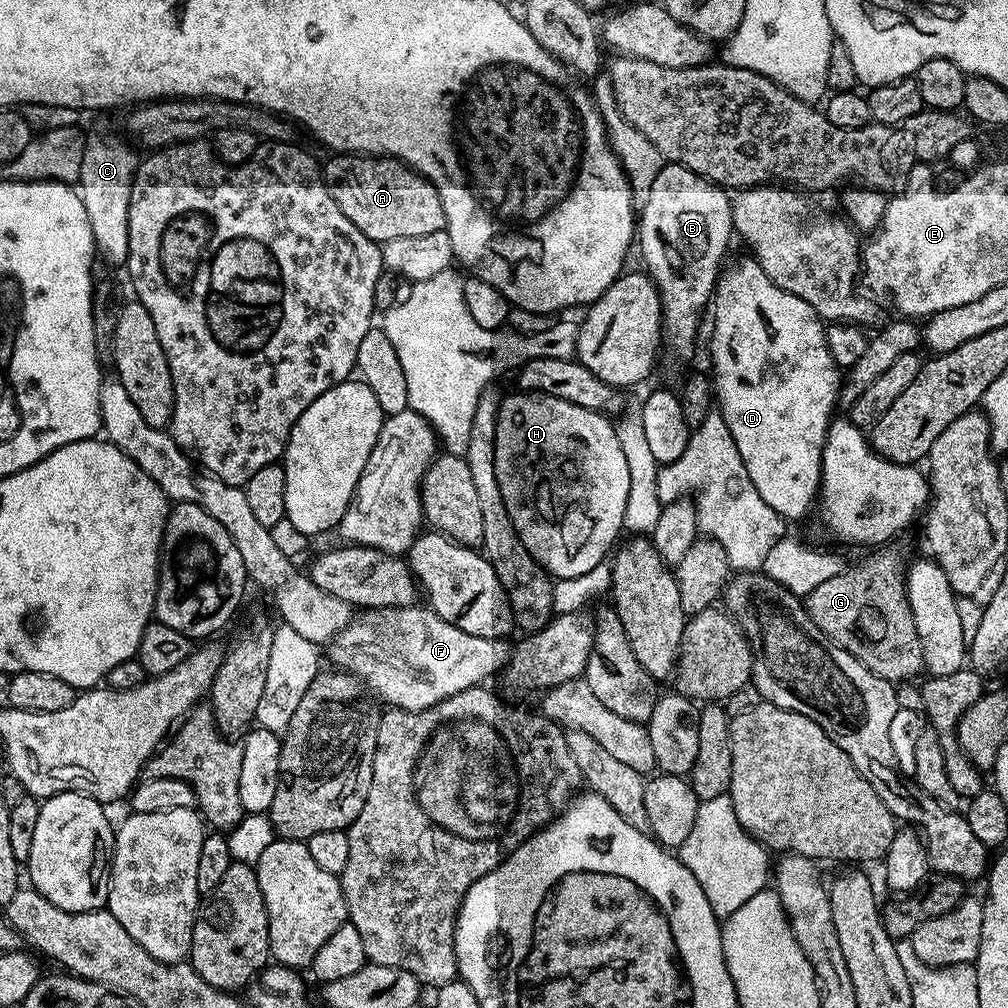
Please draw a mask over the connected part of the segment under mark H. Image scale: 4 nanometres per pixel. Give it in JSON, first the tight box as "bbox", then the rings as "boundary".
{"bbox":[496,394,630,579],"boundary":[[[543,394],[515,395],[505,395],[501,399],[496,419],[498,486],[526,550],[530,550],[545,572],[553,577],[576,579],[604,562],[622,536],[630,473],[619,446],[616,425],[605,413],[583,408],[562,398]]]}

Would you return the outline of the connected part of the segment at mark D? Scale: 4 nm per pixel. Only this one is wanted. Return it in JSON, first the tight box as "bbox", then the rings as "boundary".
{"bbox":[710,258,842,522],"boundary":[[[747,258],[741,264],[729,263],[720,273],[720,278],[716,282],[716,291],[710,301],[710,316],[712,312],[712,372],[711,379],[714,381],[714,400],[718,405],[718,410],[722,418],[726,418],[726,426],[730,426],[730,434],[734,438],[734,446],[738,446],[738,454],[742,454],[742,462],[750,474],[750,482],[762,494],[762,502],[770,506],[785,521],[792,522],[799,516],[804,516],[808,511],[813,511],[818,500],[820,491],[820,471],[822,470],[822,450],[826,447],[824,439],[828,433],[828,426],[833,419],[832,407],[842,392],[842,372],[836,367],[834,358],[828,349],[826,342],[825,321],[816,313],[814,306],[778,286],[762,270],[762,266],[754,258]]]}

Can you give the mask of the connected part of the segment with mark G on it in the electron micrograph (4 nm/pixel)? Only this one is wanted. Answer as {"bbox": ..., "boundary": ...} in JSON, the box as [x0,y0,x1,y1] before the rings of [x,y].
{"bbox":[803,546,925,682],"boundary":[[[884,546],[873,556],[865,558],[861,564],[853,568],[845,567],[838,574],[826,578],[826,582],[818,582],[810,594],[803,597],[804,606],[807,608],[814,626],[824,635],[825,641],[831,642],[835,647],[846,650],[862,666],[866,666],[876,676],[883,680],[893,682],[908,682],[919,672],[925,671],[922,642],[918,638],[918,626],[914,626],[914,614],[910,610],[908,601],[908,581],[906,579],[906,560],[892,549]]]}

